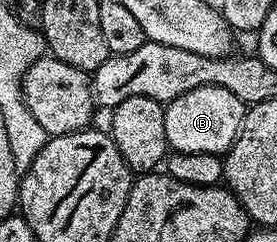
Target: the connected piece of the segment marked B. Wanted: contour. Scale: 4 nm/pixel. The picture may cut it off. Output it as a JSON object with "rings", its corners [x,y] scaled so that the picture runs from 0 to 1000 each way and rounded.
{"rings":[[[697,360],[697,376],[668,376],[668,393],[639,393],[639,409],[599,421],[596,574],[606,620],[639,632],[736,632],[740,640],[816,636],[856,574],[863,529],[888,475],[895,438],[881,434],[841,376],[812,376],[812,360]]]}

